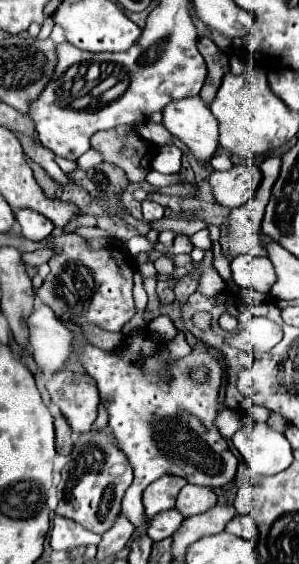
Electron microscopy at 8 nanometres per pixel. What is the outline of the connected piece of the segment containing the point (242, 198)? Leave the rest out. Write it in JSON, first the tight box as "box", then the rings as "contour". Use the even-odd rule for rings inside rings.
{"box":[210,159,262,209],"contour":[[[242,159],[230,171],[214,171],[210,175],[214,199],[230,209],[246,205],[260,187],[260,181],[262,171],[252,159]]]}

